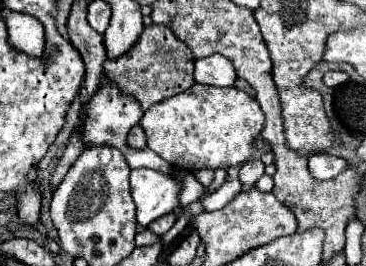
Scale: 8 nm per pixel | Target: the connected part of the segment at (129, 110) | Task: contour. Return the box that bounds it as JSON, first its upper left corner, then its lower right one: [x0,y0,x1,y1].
[79,79,171,175]

